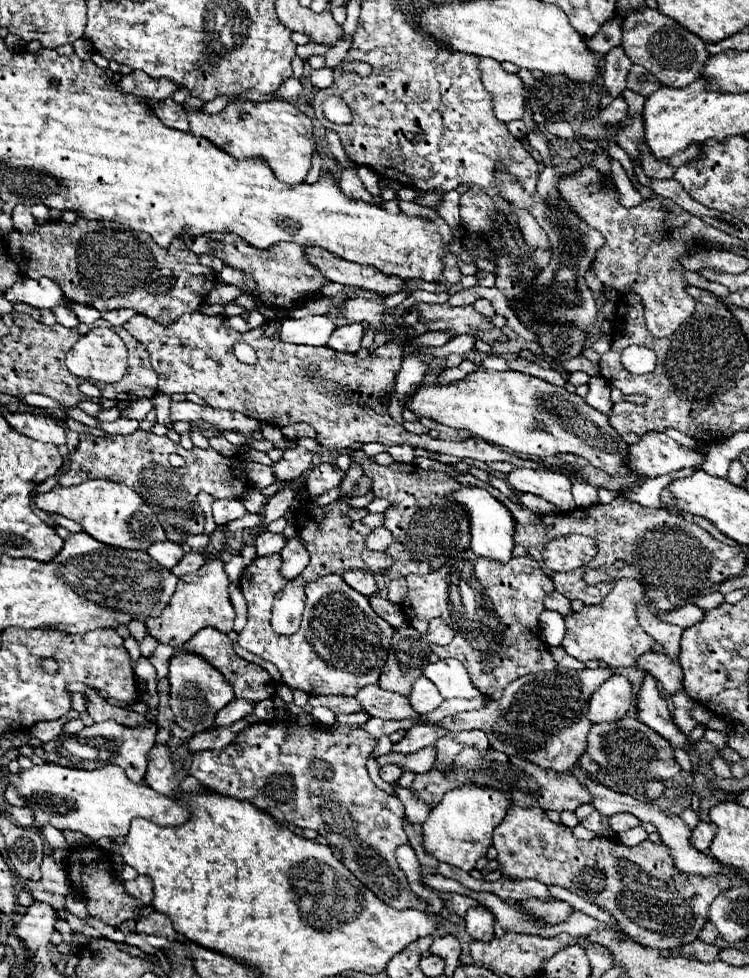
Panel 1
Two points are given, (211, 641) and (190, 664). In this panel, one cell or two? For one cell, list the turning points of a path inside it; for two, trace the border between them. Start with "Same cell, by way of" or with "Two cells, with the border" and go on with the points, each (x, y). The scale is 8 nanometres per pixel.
Two cells, with the border (180, 650), (201, 656), (211, 666), (217, 668), (233, 686), (235, 699)

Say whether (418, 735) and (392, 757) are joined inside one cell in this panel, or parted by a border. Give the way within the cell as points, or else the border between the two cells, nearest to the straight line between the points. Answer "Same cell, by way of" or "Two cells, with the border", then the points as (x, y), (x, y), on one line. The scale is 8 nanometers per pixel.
Two cells, with the border (393, 751), (404, 755), (409, 755), (413, 752), (418, 752), (419, 750), (426, 748), (427, 746), (433, 745)

